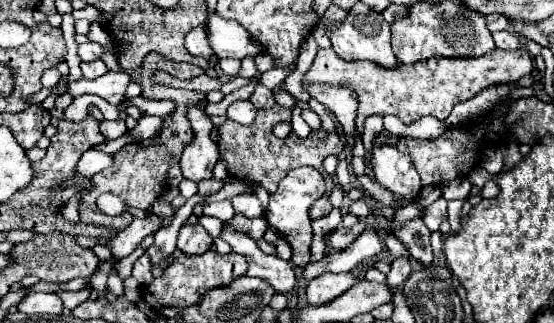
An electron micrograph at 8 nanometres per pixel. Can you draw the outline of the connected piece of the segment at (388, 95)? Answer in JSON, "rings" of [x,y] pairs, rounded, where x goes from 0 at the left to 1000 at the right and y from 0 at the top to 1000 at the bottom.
{"rings":[[[594,149],[572,161],[565,204],[547,235],[547,272],[561,260],[601,260],[601,266],[630,266],[634,279],[641,279],[648,303],[644,396],[655,402],[655,372],[673,353],[688,359],[709,353],[727,384],[742,384],[764,359],[785,359],[789,372],[803,372],[825,316],[854,303],[861,285],[868,285],[886,260],[933,254],[937,241],[955,229],[958,229],[958,173],[944,149],[926,161],[890,155],[865,180],[785,173],[738,204],[720,204],[717,217],[695,217],[670,192],[623,192],[601,161],[601,149]]]}

